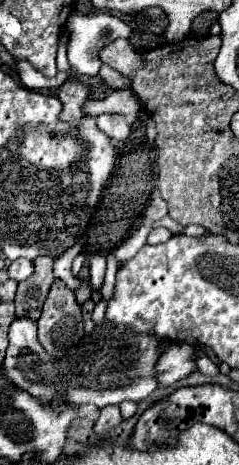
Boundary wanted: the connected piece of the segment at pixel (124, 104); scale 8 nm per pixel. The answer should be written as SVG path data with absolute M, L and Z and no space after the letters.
M129 89L113 91L111 95L107 95L101 101L91 99L91 101L87 101L83 105L85 115L93 115L93 117L97 117L101 113L123 113L123 115L131 115L133 117L139 109L141 109L141 105L139 105L137 97L133 95L133 91L129 91Z

